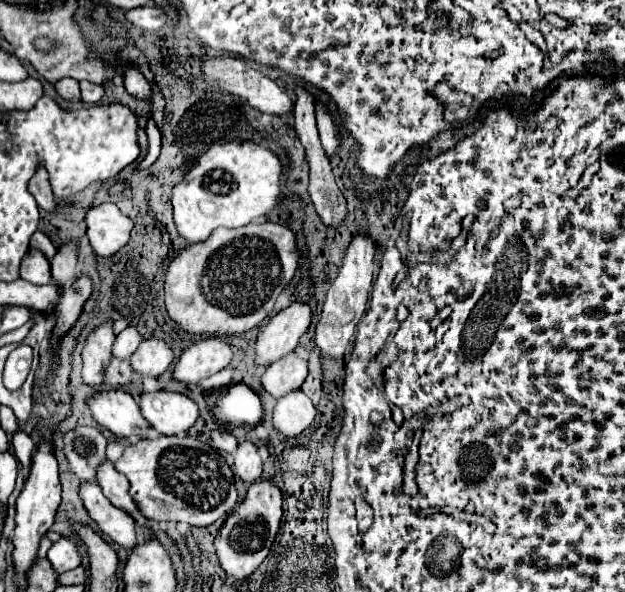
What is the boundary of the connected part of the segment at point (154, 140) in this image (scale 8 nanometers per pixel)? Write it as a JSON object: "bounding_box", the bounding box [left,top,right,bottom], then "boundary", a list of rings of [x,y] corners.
{"bounding_box":[139,120,161,168],"boundary":[[[153,120],[147,122],[145,132],[147,132],[147,136],[149,136],[149,150],[147,150],[147,158],[139,164],[139,168],[147,168],[147,166],[151,166],[151,164],[157,160],[157,156],[159,156],[159,148],[161,148],[161,132],[159,132],[159,128],[155,126]]]}

